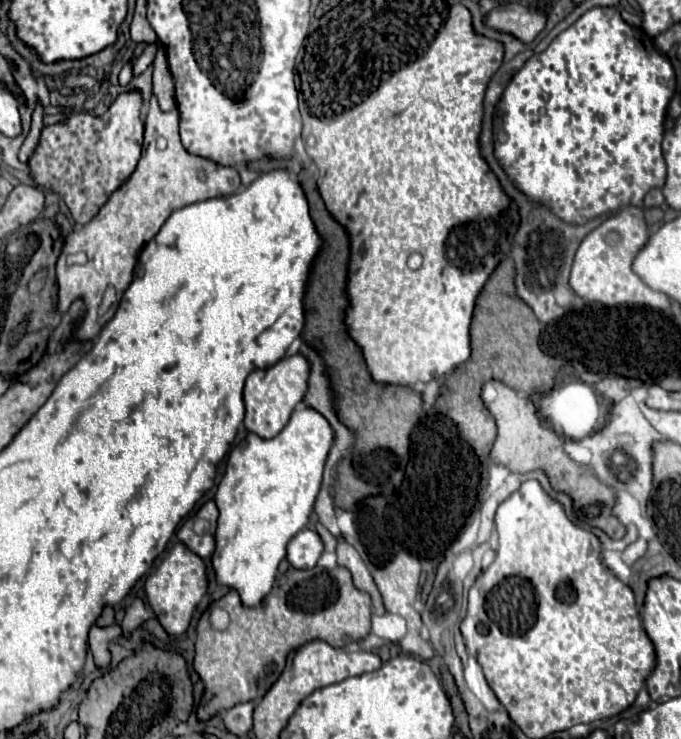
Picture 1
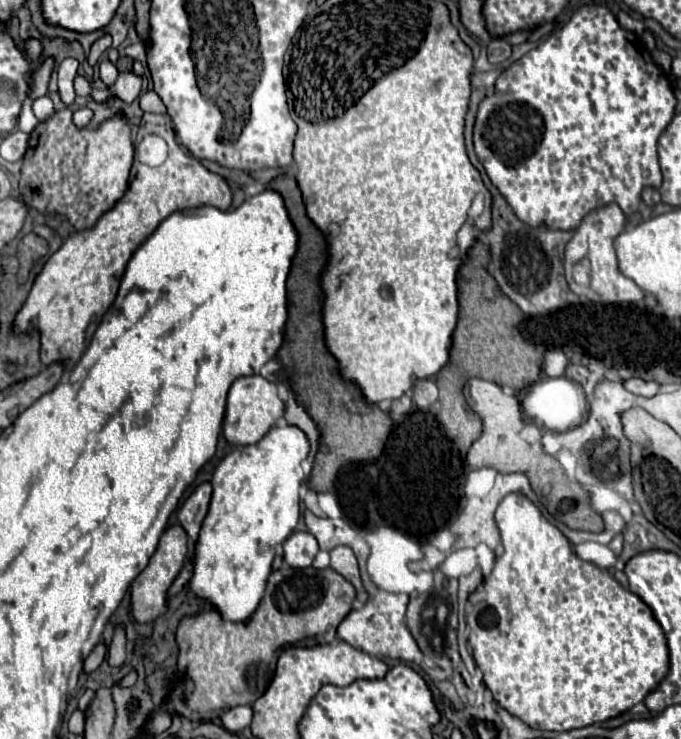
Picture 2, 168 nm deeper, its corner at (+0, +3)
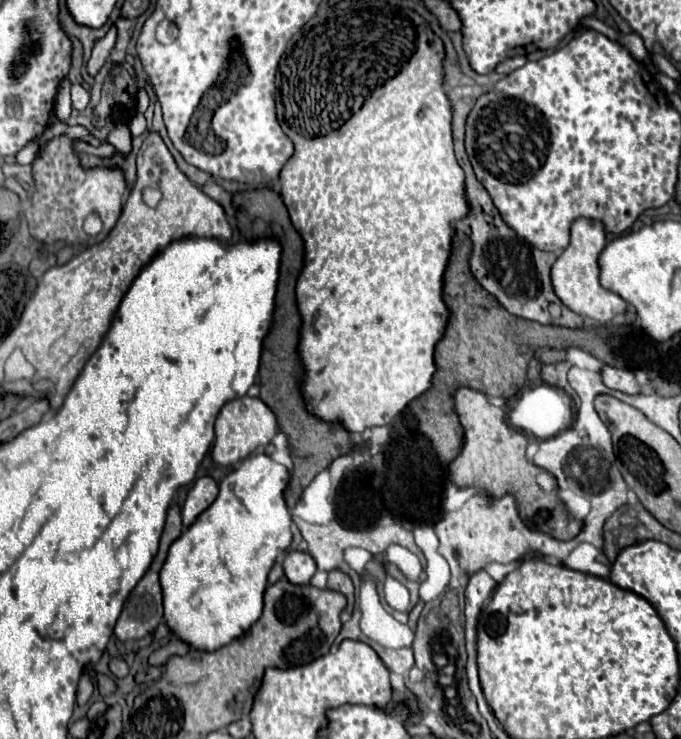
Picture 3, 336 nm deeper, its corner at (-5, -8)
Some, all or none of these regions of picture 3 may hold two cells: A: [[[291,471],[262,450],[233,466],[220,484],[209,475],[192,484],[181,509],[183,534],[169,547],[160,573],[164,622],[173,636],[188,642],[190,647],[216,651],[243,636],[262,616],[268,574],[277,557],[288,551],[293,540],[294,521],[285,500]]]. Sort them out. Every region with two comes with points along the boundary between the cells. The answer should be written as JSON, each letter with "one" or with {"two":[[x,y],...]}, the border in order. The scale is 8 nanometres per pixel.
{"A":{"two":[[218,484],[217,495],[212,502],[184,529]]}}

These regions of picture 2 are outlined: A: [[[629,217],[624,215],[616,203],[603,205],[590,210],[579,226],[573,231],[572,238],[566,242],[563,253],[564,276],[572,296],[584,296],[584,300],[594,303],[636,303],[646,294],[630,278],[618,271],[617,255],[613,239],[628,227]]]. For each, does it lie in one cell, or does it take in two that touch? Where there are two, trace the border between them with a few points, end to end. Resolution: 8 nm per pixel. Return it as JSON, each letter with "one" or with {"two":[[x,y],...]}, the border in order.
{"A":"one"}

